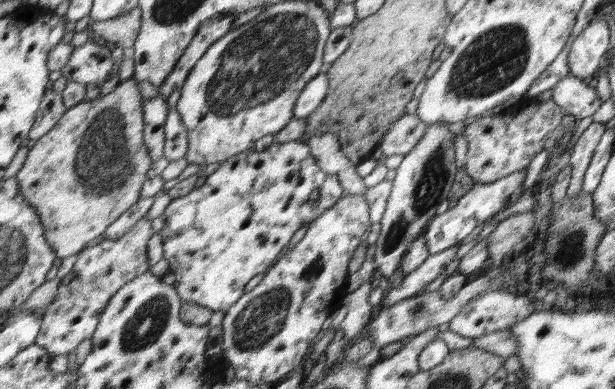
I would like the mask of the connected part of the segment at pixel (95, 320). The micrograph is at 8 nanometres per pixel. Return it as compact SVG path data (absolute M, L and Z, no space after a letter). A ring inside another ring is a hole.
M146 215L122 238L107 239L98 246L86 248L80 254L76 266L63 279L57 299L44 311L43 327L37 344L45 346L51 353L68 355L84 340L93 338L112 297L151 269L147 252L154 234L157 232L154 230L153 218Z

